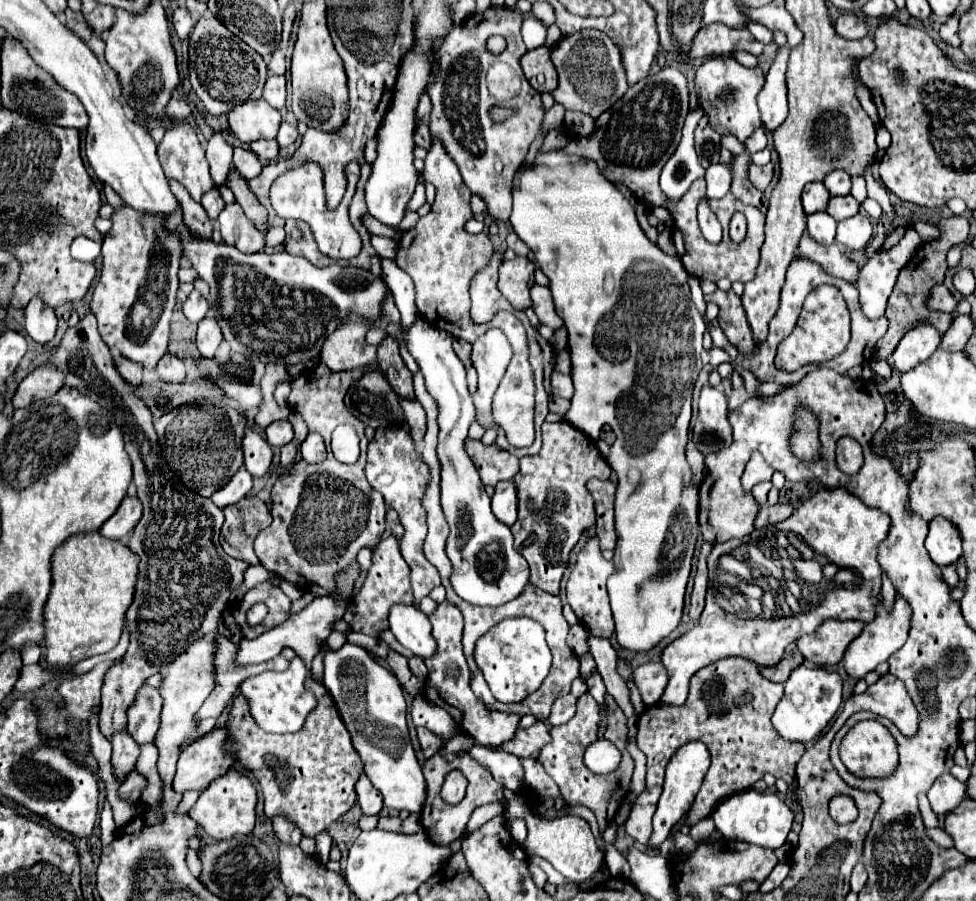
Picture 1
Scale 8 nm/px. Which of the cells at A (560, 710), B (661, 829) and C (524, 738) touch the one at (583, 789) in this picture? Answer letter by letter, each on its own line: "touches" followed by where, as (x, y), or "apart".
A: touches (569, 719)
B: apart
C: touches (547, 743)

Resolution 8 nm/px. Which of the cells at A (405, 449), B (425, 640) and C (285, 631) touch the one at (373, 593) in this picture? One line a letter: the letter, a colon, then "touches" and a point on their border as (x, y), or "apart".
A: touches (409, 570)
B: touches (390, 608)
C: touches (346, 608)

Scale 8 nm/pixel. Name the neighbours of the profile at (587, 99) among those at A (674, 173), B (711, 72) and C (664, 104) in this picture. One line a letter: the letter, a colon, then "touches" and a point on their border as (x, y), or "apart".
A: apart
B: apart
C: touches (613, 103)

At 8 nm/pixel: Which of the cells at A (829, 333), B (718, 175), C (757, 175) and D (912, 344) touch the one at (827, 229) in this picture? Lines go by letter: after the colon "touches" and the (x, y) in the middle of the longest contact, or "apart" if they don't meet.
A: apart
B: apart
C: apart
D: apart

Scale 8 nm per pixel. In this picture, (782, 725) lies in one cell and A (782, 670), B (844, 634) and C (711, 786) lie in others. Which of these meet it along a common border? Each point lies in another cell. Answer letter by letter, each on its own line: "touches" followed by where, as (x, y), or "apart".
A: touches (792, 671)
B: touches (815, 664)
C: touches (774, 725)

